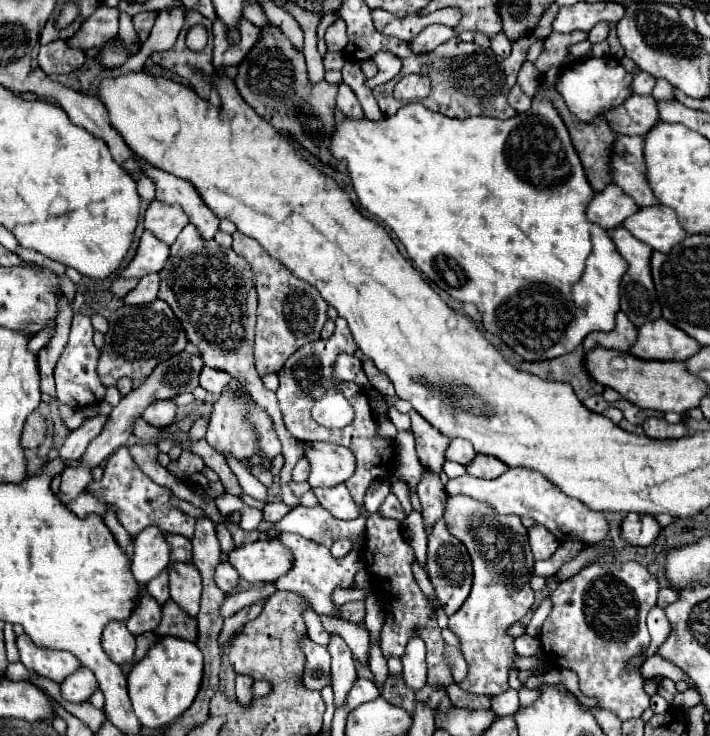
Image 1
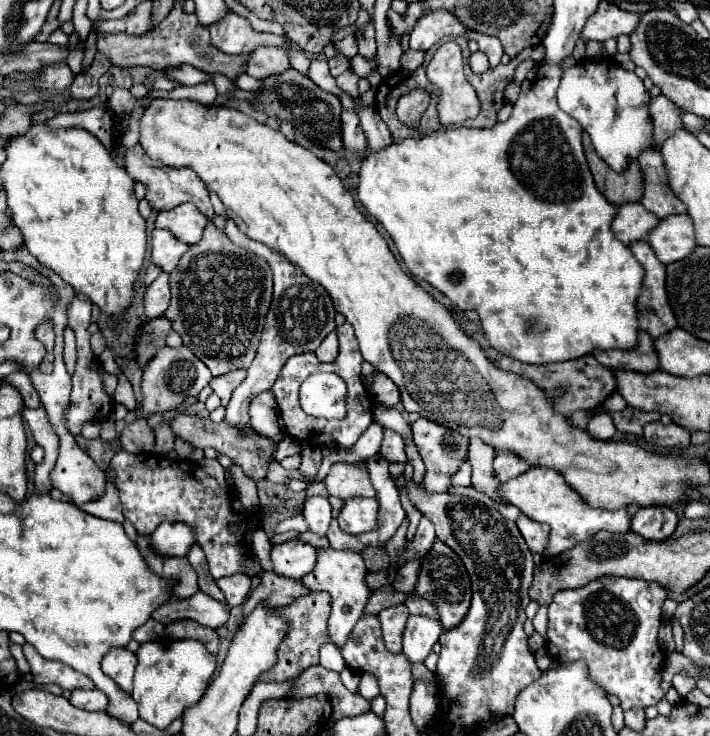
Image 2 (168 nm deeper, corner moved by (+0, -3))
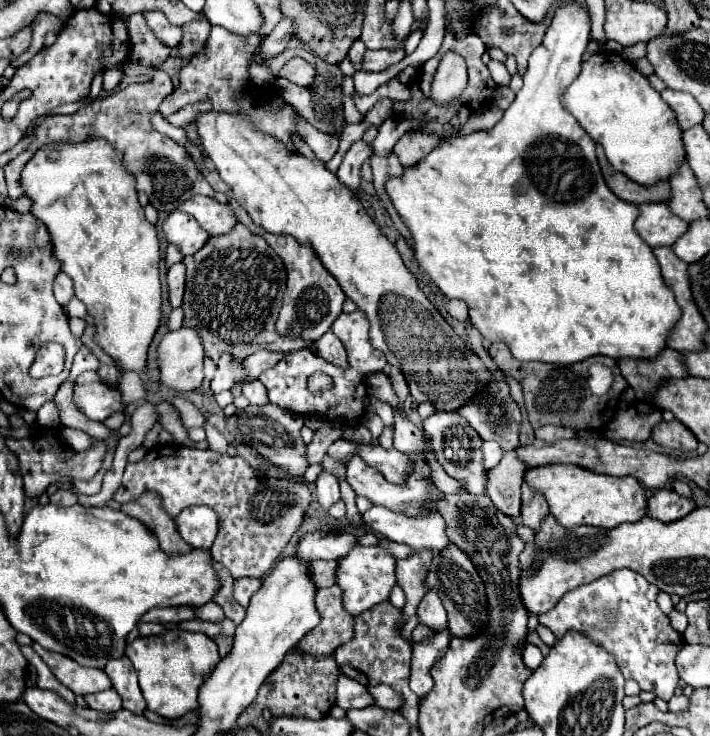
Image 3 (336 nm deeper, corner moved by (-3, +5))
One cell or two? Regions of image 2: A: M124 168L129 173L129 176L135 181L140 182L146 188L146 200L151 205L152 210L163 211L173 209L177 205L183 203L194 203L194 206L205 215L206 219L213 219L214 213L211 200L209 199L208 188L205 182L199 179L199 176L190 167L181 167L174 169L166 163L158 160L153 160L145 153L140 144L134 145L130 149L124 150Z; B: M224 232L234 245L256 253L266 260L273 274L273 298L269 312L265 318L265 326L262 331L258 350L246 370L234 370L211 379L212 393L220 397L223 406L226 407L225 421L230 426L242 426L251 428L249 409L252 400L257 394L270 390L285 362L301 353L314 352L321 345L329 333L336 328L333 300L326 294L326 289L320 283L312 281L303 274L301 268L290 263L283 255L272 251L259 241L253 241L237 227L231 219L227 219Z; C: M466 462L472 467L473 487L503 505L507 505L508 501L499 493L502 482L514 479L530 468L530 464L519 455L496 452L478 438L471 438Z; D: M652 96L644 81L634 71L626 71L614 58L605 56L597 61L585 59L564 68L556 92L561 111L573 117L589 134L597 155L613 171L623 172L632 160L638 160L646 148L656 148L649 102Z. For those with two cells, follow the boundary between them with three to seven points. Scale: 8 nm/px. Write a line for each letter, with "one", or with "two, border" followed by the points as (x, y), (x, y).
A: one
B: two, border (246, 369), (245, 377), (232, 391), (226, 406)
C: two, border (498, 452), (494, 456), (492, 467), (493, 472), (501, 482)
D: one

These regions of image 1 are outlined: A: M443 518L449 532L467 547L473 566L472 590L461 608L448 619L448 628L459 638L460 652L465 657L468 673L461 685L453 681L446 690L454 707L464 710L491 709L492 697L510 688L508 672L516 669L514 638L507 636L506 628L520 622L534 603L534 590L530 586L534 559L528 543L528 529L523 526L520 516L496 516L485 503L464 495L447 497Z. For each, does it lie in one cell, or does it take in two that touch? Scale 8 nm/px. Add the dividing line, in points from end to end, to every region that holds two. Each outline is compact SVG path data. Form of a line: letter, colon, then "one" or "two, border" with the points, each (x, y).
A: two, border (459, 685), (473, 694), (486, 694), (491, 697)

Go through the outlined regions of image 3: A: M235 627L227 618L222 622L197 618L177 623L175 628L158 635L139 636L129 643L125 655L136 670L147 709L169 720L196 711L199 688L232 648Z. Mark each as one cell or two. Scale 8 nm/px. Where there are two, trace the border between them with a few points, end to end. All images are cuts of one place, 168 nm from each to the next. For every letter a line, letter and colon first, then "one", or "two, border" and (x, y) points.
A: two, border (176, 627), (183, 630), (203, 632), (216, 644), (221, 657)

